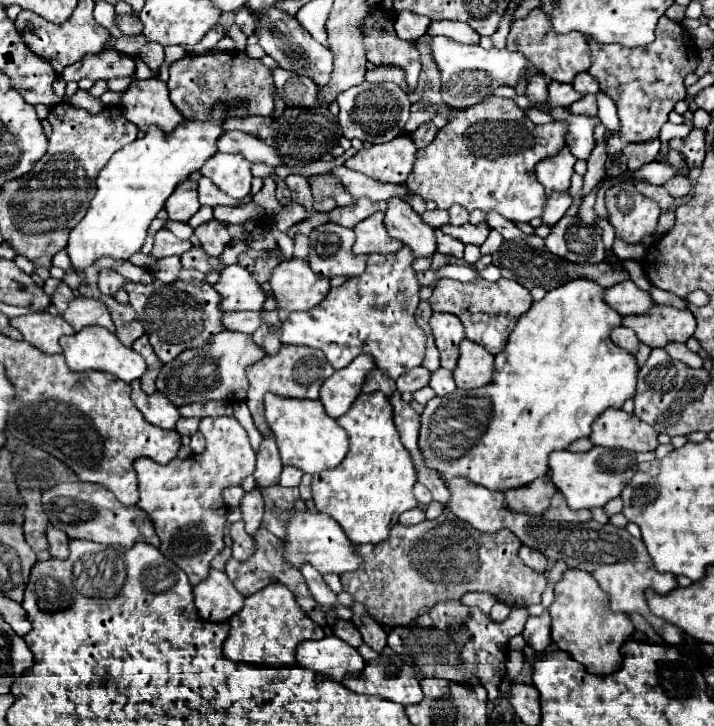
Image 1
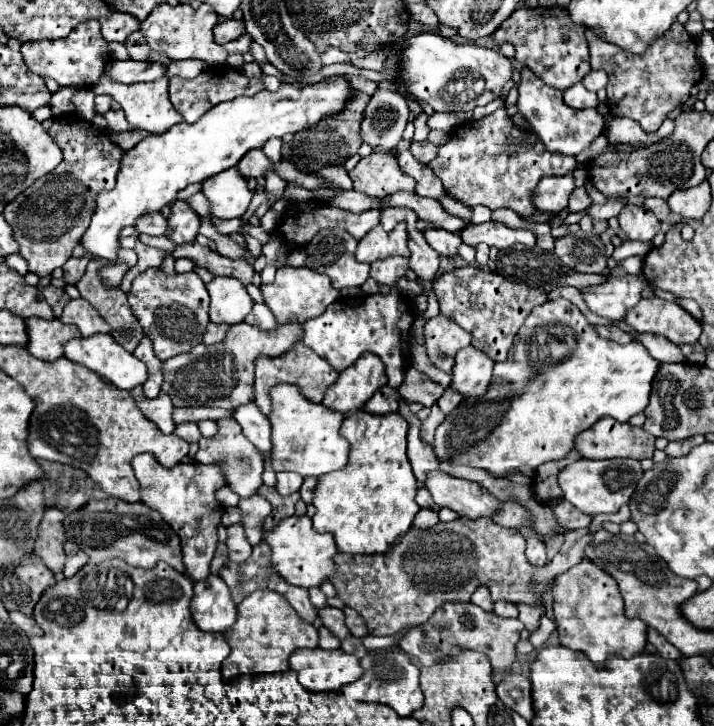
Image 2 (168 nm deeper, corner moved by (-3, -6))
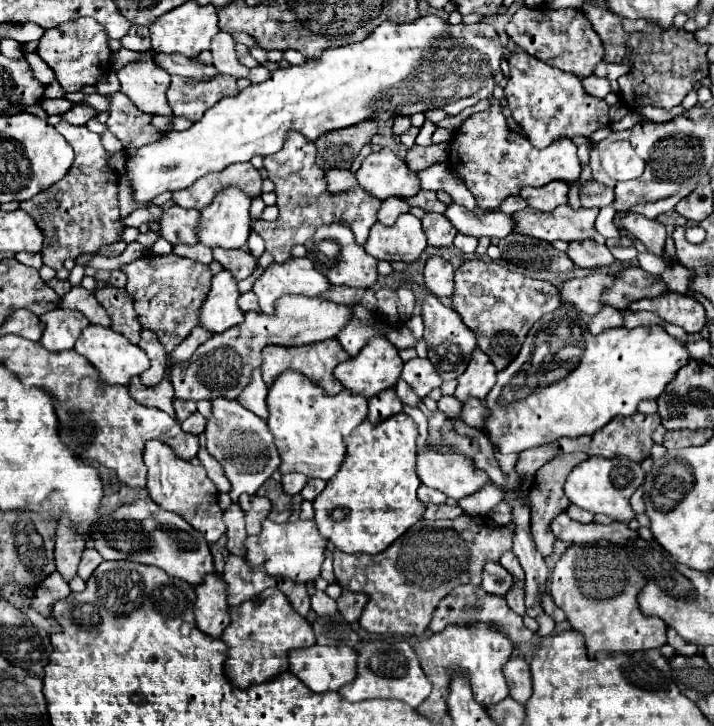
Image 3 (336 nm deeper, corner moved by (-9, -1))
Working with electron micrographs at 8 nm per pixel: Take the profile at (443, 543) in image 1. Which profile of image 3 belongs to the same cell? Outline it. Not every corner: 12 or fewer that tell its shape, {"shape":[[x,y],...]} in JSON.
{"shape":[[487,516],[419,520],[379,554],[333,550],[367,594],[361,628],[423,634],[515,532]]}

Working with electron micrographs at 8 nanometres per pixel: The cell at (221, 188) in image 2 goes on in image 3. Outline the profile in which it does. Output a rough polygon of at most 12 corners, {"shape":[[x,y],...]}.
{"shape":[[223,190],[201,212],[199,242],[241,248],[249,236],[251,198]]}

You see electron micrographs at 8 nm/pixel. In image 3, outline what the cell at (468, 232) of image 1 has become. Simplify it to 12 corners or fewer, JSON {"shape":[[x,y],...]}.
{"shape":[[597,208],[511,214],[515,234],[539,240],[597,240]]}

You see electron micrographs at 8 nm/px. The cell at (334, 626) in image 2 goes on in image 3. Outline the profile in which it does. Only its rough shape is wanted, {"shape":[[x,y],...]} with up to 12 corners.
{"shape":[[307,584],[317,616],[339,614],[335,600]]}

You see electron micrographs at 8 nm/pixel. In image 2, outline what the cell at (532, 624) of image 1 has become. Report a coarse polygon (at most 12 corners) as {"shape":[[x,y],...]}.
{"shape":[[519,605],[519,621],[527,631],[539,627],[543,605]]}

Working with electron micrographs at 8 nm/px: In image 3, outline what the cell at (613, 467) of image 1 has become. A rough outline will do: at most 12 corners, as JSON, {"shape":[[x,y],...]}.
{"shape":[[591,456],[565,482],[573,504],[629,524],[645,470]]}

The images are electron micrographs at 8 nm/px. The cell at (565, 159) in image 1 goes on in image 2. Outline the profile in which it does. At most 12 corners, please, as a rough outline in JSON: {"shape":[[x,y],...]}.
{"shape":[[573,175],[545,177],[535,187],[537,211],[561,213]]}

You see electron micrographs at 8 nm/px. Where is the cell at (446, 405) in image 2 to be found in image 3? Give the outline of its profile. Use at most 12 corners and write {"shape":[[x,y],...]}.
{"shape":[[469,398],[463,404],[465,424],[481,428],[485,414],[483,402]]}

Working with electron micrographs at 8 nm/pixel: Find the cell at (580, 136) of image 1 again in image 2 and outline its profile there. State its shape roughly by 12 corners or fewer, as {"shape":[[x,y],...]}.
{"shape":[[521,69],[517,111],[547,151],[577,155],[603,117]]}

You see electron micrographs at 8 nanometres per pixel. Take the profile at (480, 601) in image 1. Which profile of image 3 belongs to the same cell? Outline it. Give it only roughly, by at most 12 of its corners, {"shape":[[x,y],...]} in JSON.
{"shape":[[495,562],[485,564],[483,590],[507,594],[511,574]]}

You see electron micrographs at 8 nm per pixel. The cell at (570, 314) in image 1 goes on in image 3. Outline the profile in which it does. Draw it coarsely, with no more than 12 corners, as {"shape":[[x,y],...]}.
{"shape":[[543,314],[483,400],[501,454],[593,434],[689,354]]}

